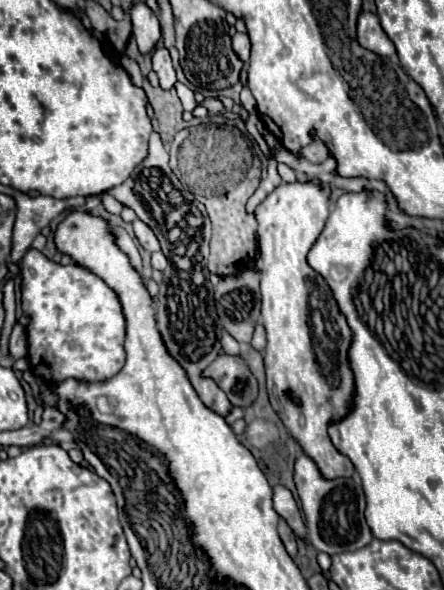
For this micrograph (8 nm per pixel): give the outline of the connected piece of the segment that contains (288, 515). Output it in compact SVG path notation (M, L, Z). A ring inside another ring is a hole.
M282 485L274 487L274 509L288 523L288 527L294 531L294 535L298 539L306 539L306 525L302 521L302 513L300 513L292 493Z

